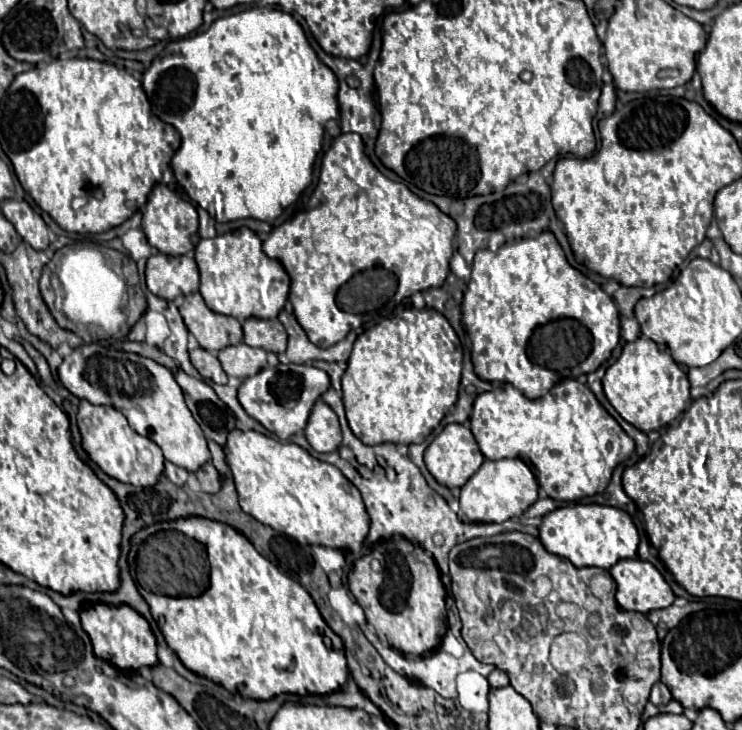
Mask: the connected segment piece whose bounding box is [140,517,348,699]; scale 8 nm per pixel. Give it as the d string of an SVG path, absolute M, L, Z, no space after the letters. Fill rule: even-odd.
M204 517L174 519L170 529L178 529L206 547L202 547L202 553L208 553L206 585L198 593L154 595L142 589L140 595L146 599L152 617L156 617L168 647L190 671L224 685L230 693L258 699L280 693L326 695L346 685L348 669L342 639L320 617L306 589L262 557L244 533ZM326 635L332 647L324 645Z

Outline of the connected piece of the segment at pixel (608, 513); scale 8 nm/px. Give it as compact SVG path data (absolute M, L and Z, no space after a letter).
M568 505L550 511L542 517L540 525L542 545L558 555L568 559L574 567L600 567L610 569L614 563L626 557L636 557L638 549L638 531L630 515L622 509L610 505Z

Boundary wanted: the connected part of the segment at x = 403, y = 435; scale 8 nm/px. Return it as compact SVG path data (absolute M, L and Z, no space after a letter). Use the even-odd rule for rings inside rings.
M405 309L400 316L390 316L356 337L348 369L342 377L346 419L352 433L366 445L380 443L422 443L442 421L448 409L458 399L462 373L462 349L460 341L436 309Z

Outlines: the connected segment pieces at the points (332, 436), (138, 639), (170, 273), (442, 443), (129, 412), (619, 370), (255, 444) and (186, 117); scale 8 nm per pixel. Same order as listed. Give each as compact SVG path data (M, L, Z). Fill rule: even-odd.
M318 399L312 407L306 425L306 439L312 445L312 449L318 453L330 453L338 449L342 441L338 417L322 399Z
M84 603L80 609L80 621L84 631L90 635L96 657L110 661L118 669L138 669L154 665L156 657L156 637L150 631L148 621L128 605L110 607L106 603Z
M156 253L146 265L146 285L156 297L166 301L176 299L178 295L194 293L198 291L196 261L188 255L170 257Z
M454 423L454 425L446 425L442 429L442 433L428 445L428 449L424 453L424 461L426 461L426 469L432 473L432 477L440 485L454 489L454 487L462 487L478 471L478 467L484 461L484 455L480 453L472 431L466 425Z
M90 343L76 347L68 357L64 357L58 367L58 377L60 383L78 399L86 399L94 405L116 407L136 433L152 439L162 449L166 461L190 473L196 473L210 461L206 437L186 407L180 385L164 365L118 347Z
M638 337L636 341L624 345L618 361L606 369L602 385L608 401L620 417L644 433L666 427L686 409L686 403L690 401L690 381L686 373L648 337Z
M256 431L230 433L224 451L240 495L240 507L246 513L272 527L274 531L296 539L300 545L324 545L350 553L358 553L362 549L370 529L370 515L362 505L360 491L342 475L338 467L312 457L296 443L282 443Z
M254 7L236 15L220 17L212 23L208 31L197 32L196 34L184 37L175 41L170 41L164 51L152 61L152 65L144 71L142 77L142 87L150 99L152 113L162 119L164 123L170 123L176 127L176 131L182 137L182 145L172 157L172 171L176 181L184 187L188 197L196 201L202 209L206 209L216 221L226 223L226 221L236 221L254 217L260 221L274 221L288 205L292 205L300 193L310 185L312 181L312 165L316 161L316 155L322 147L322 135L324 135L324 125L330 119L338 117L338 79L332 73L330 67L326 67L318 55L314 53L302 25L286 11L274 9L274 7Z

